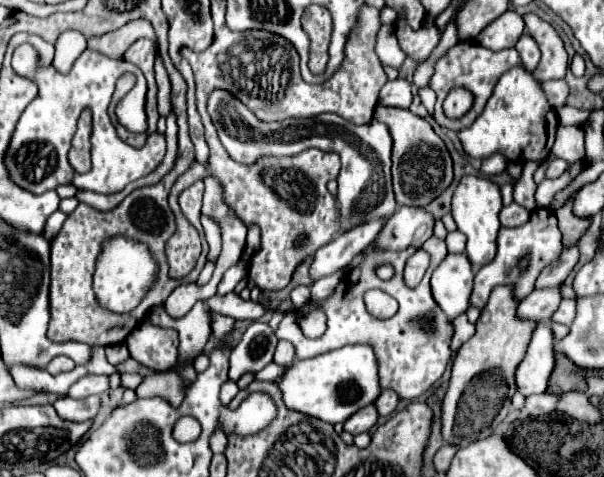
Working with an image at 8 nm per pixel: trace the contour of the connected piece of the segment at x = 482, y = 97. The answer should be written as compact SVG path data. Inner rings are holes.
M459 42L459 44L455 44L453 48L449 48L449 50L435 62L435 66L433 66L433 76L431 76L431 80L429 80L429 86L431 86L431 88L435 90L435 94L437 94L435 112L433 112L435 122L437 122L439 126L443 126L443 128L453 130L453 132L461 132L463 128L469 128L469 126L477 120L477 116L481 114L481 110L485 108L485 102L487 102L487 98L491 96L493 86L499 82L501 74L505 74L509 68L515 68L515 66L521 66L521 68L523 68L523 62L521 62L519 52L517 52L515 48L505 48L505 50L499 50L499 52L491 52L491 50L483 48L483 46L477 44L477 42ZM483 54L485 54L485 64L483 64L483 58L481 58ZM453 86L463 86L463 88L471 90L473 96L475 96L473 108L471 108L469 114L463 116L461 120L447 120L445 114L443 114L443 110L441 110L441 104L443 104L447 92L449 92Z

